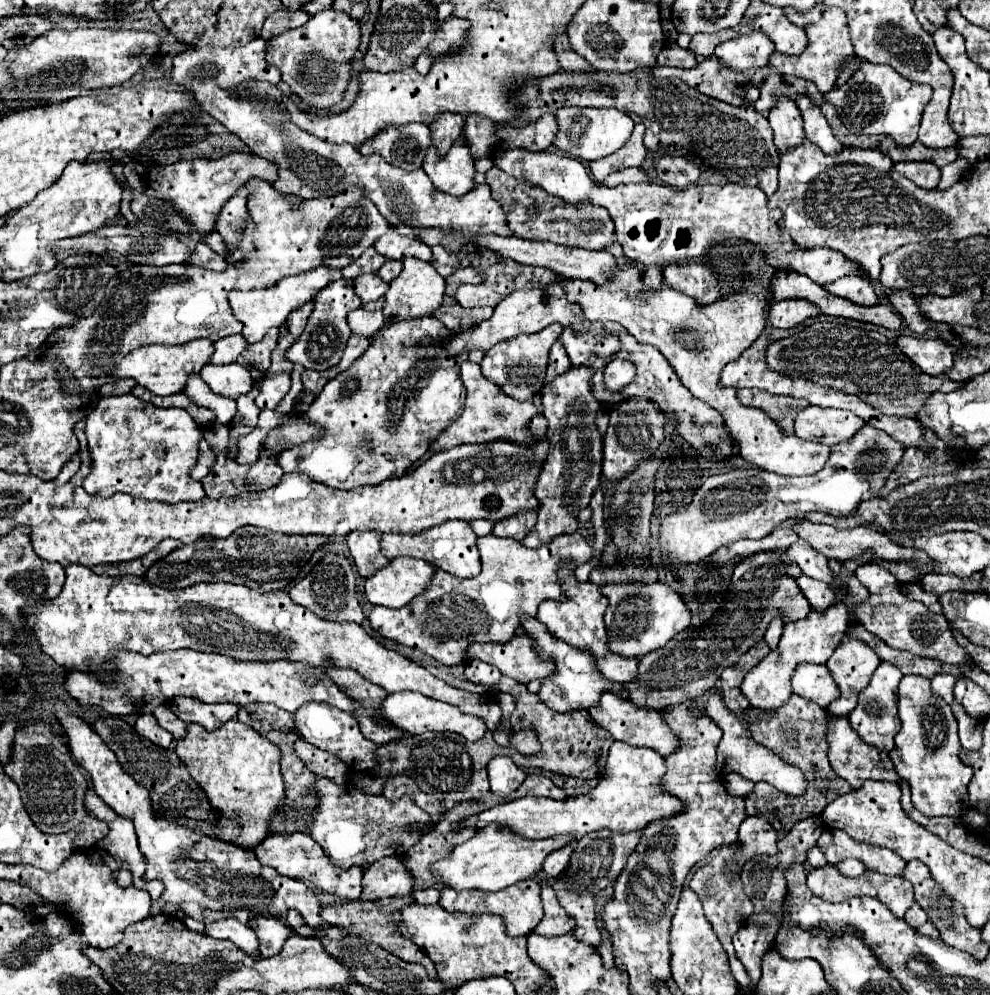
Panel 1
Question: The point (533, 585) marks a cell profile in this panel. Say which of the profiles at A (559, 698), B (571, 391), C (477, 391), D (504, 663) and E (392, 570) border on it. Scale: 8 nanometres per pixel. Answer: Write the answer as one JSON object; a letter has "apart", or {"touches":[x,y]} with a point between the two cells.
{"A":{"touches":[521,620]},"B":{"touches":[547,542]},"C":"apart","D":{"touches":[490,642]},"E":{"touches":[411,598]}}

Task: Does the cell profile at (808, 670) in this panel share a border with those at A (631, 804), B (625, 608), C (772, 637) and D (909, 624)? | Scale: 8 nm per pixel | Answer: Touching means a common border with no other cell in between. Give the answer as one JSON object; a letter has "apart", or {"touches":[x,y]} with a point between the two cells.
{"A":"apart","B":"apart","C":"apart","D":"apart"}

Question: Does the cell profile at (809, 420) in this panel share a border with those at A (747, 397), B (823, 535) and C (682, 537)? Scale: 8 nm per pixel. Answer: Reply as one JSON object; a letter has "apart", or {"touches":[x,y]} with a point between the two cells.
{"A":{"touches":[795,418]},"B":"apart","C":{"touches":[849,438]}}

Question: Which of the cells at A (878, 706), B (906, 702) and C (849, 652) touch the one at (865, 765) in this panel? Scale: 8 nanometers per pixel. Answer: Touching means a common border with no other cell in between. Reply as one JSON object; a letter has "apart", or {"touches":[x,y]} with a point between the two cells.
{"A":{"touches":[863,739]},"B":{"touches":[894,767]},"C":{"touches":[836,716]}}

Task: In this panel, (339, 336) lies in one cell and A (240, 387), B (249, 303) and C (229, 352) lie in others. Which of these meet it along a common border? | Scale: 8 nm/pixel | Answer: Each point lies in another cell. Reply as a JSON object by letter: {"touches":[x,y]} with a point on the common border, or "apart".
{"A":"apart","B":{"touches":[325,286]},"C":"apart"}

